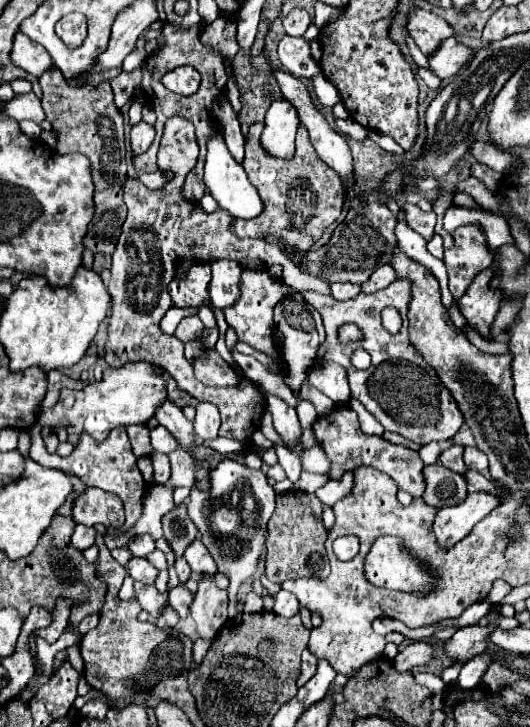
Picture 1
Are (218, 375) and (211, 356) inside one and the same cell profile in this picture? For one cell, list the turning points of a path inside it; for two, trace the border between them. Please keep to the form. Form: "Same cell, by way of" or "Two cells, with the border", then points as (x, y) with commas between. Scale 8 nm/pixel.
Same cell, by way of (214, 367)

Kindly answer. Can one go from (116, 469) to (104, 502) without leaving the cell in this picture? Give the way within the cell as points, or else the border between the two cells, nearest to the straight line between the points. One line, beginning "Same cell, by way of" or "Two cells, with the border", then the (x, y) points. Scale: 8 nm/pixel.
Two cells, with the border (88, 487), (97, 487), (104, 491), (109, 491), (116, 494), (122, 500), (125, 511), (124, 524), (107, 528)

